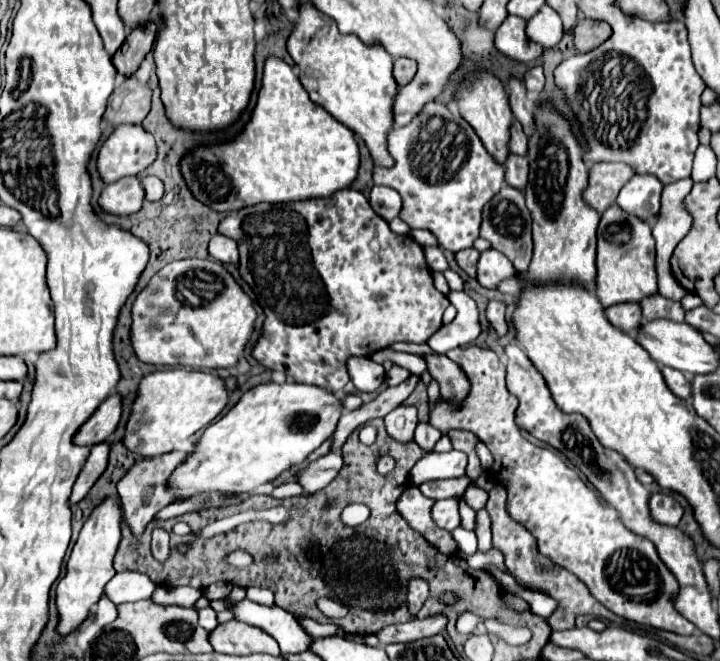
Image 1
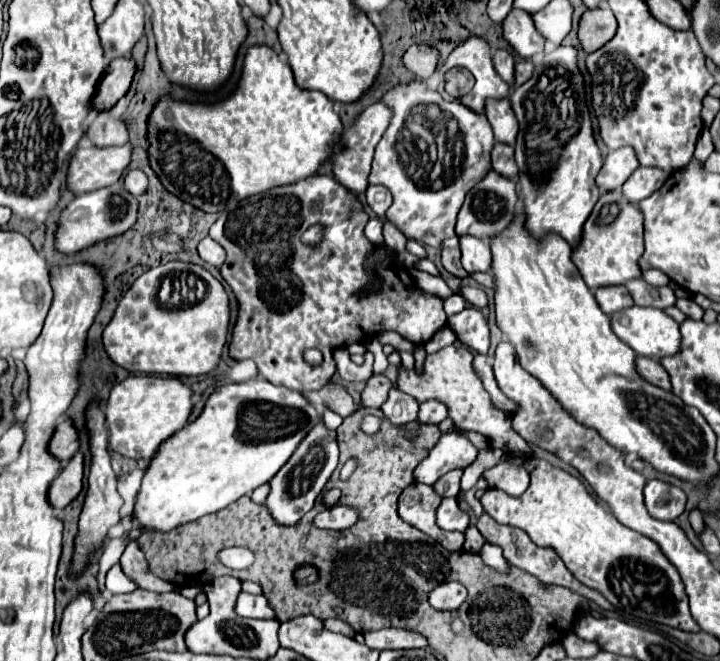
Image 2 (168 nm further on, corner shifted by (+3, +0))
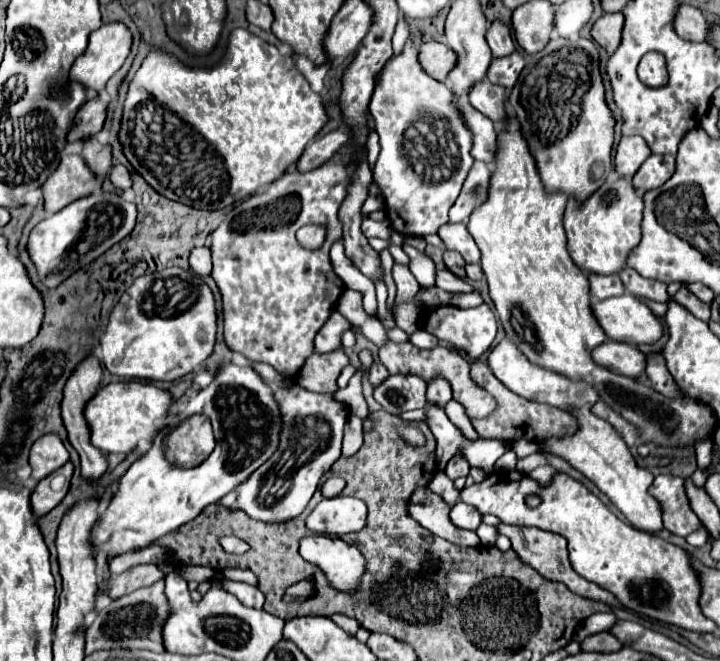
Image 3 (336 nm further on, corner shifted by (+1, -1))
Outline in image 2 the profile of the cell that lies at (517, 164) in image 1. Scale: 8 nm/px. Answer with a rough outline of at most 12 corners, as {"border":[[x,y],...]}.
{"border":[[495,144],[493,170],[505,178],[517,176],[513,148]]}

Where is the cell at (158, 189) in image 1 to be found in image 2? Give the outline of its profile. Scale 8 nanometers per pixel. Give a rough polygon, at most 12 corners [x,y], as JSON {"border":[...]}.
{"border":[[129,170],[123,184],[133,196],[147,192],[147,176]]}

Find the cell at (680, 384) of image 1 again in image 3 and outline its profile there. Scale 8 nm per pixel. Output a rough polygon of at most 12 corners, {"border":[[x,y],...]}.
{"border":[[607,339],[591,359],[633,379],[645,373],[637,347]]}

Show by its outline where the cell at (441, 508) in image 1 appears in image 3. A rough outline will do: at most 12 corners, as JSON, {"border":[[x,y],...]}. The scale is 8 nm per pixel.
{"border":[[459,501],[451,507],[449,517],[457,527],[475,531],[481,513]]}

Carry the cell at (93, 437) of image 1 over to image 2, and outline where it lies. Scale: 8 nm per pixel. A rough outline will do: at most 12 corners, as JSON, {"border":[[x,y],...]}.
{"border":[[59,420],[49,450],[61,462],[79,450],[79,430]]}

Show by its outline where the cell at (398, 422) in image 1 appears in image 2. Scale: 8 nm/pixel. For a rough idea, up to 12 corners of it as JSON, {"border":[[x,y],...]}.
{"border":[[393,388],[381,406],[393,426],[417,418],[419,404],[409,394]]}

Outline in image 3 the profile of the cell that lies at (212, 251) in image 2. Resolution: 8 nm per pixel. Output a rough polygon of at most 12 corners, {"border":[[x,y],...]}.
{"border":[[207,247],[191,251],[189,267],[195,275],[211,273],[211,251]]}

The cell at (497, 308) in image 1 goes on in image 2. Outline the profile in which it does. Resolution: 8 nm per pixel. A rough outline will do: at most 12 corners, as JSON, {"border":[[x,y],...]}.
{"border":[[465,286],[461,294],[479,310],[487,308],[481,288]]}

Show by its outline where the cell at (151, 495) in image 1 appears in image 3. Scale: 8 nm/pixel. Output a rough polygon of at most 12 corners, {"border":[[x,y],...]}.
{"border":[[137,565],[113,577],[107,595],[119,599],[165,575],[157,565]]}

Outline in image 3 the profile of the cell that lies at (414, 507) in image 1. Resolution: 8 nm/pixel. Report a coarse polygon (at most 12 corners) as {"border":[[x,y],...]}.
{"border":[[427,487],[409,501],[409,515],[431,533],[463,547],[475,531],[451,525],[449,505]]}

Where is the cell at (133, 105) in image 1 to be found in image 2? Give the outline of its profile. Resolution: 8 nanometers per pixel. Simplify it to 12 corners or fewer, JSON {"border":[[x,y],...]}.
{"border":[[99,110],[87,128],[95,146],[129,140],[123,118]]}

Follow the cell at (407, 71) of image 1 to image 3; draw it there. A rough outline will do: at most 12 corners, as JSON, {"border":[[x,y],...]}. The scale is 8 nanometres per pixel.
{"border":[[423,43],[421,65],[437,81],[455,67],[445,43]]}

